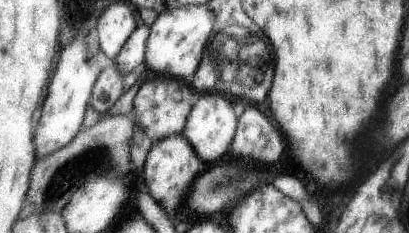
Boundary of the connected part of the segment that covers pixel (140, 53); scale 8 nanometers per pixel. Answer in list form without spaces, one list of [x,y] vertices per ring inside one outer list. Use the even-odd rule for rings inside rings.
[[[140,22],[124,49],[121,50],[121,53],[115,58],[115,63],[123,75],[131,73],[133,70],[139,72],[145,65],[151,29],[152,27],[150,25]]]

